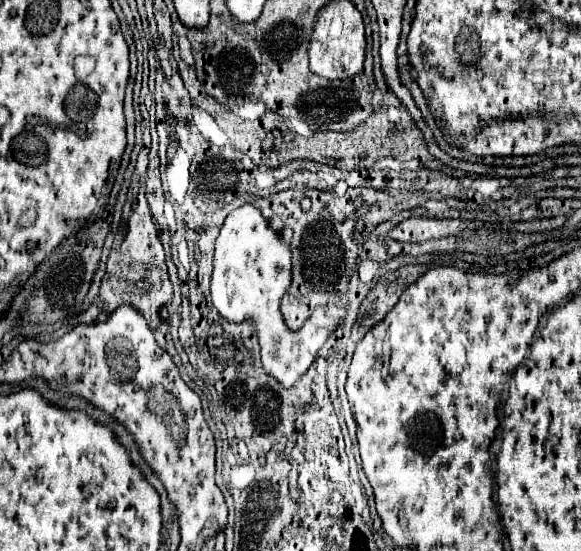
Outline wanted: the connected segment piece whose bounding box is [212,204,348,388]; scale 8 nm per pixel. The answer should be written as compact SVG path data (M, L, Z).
M244 204L242 208L230 212L216 240L212 304L226 320L252 318L256 322L262 350L262 366L286 388L290 388L308 370L328 335L340 324L344 324L348 314L346 296L342 292L336 292L328 304L318 306L304 322L312 328L310 340L308 336L304 336L304 332L290 330L284 322L284 316L280 314L280 300L290 288L290 272L290 246L280 238L278 232L270 228L268 220L260 214L260 210Z

